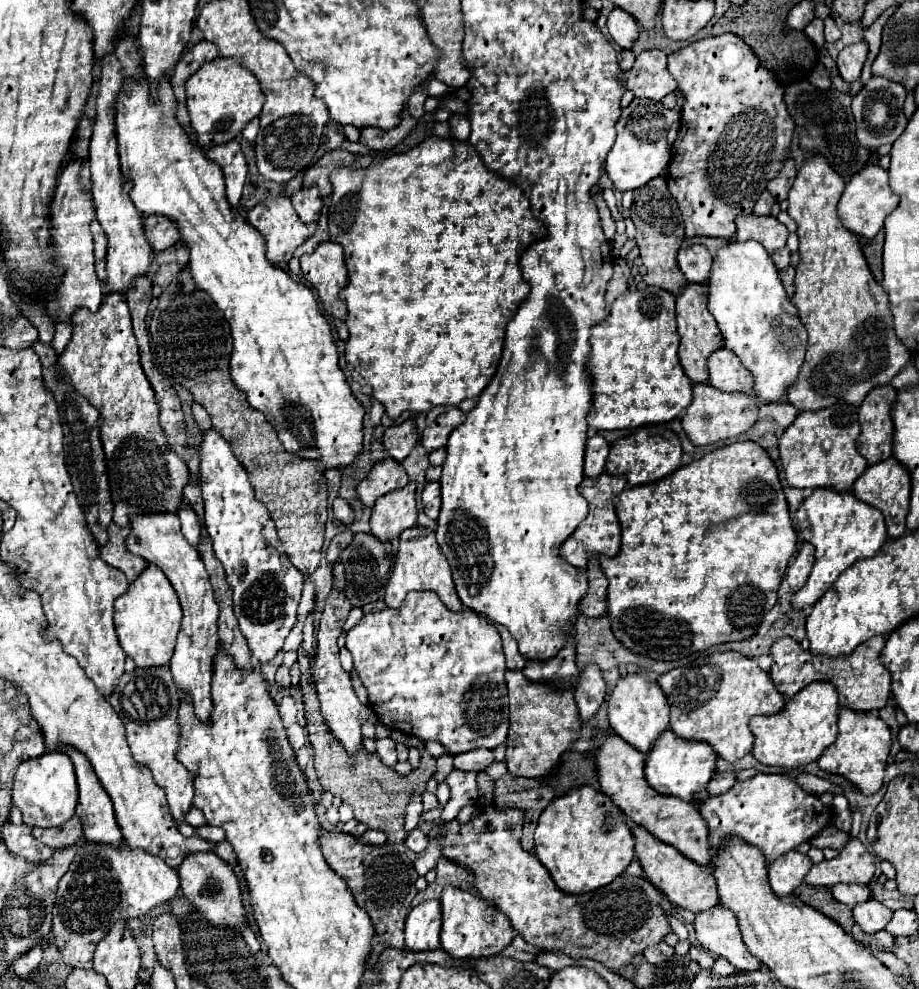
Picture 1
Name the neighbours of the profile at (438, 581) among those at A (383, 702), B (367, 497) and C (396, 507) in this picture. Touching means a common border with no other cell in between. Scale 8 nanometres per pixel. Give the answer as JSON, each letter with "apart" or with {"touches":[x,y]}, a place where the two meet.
{"A":{"touches":[428,591]},"B":"apart","C":{"touches":[407,529]}}

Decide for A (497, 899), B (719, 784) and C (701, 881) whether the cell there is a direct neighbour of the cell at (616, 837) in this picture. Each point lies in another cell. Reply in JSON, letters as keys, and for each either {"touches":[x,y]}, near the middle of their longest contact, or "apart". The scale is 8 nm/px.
{"A":{"touches":[562,889]},"B":"apart","C":{"touches":[633,836]}}

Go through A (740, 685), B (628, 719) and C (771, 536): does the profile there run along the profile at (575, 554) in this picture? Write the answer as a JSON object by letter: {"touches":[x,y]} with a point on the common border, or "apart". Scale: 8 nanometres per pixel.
{"A":"apart","B":"apart","C":{"touches":[618,523]}}

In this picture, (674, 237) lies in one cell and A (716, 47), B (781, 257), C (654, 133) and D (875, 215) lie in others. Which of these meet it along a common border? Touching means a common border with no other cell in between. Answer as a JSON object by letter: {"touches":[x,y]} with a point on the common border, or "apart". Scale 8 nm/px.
{"A":{"touches":[676,203]},"B":"apart","C":{"touches":[646,183]},"D":"apart"}

